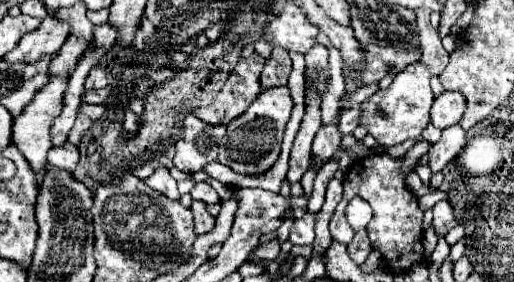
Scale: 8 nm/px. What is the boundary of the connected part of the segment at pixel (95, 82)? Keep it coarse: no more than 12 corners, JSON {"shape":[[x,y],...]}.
{"shape":[[92,67],[84,89],[102,89],[108,75],[102,67]]}

